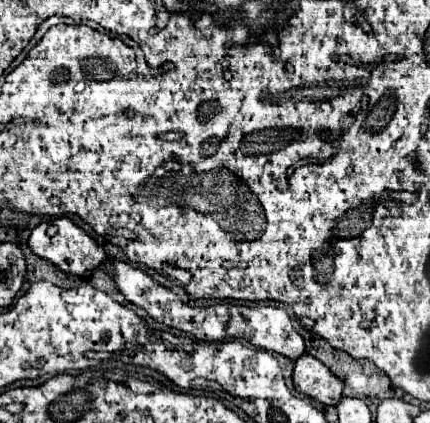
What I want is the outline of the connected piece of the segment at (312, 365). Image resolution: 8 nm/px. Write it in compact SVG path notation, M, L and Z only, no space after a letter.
M304 353L294 365L294 389L322 405L338 405L344 383L330 373L330 369L316 357Z

